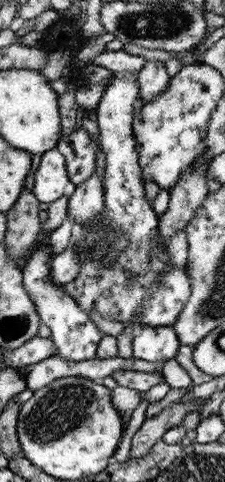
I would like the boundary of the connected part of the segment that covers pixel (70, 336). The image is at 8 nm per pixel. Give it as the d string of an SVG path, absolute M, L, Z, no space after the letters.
M42 238L23 263L23 286L25 286L29 298L35 304L40 323L51 329L50 337L55 343L54 355L74 363L88 360L93 362L97 359L97 347L99 347L99 341L102 338L101 332L99 332L95 323L90 320L87 313L79 307L77 301L73 297L69 297L69 293L63 291L65 285L57 285L49 277L52 255L49 244Z

